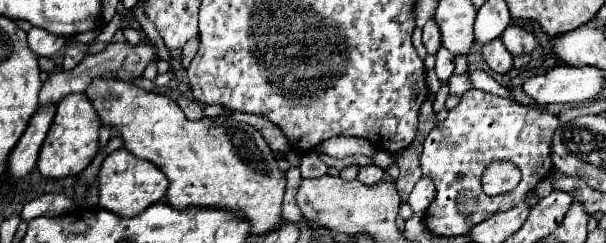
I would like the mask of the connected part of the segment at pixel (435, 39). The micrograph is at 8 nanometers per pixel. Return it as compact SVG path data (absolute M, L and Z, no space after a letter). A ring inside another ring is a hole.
M433 20L423 26L423 46L429 54L437 54L437 50L441 48L441 30Z

